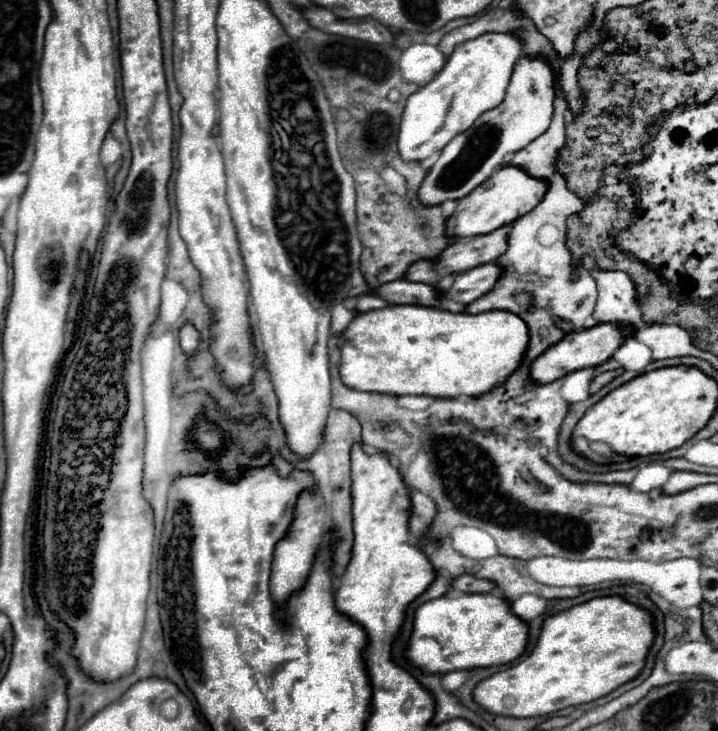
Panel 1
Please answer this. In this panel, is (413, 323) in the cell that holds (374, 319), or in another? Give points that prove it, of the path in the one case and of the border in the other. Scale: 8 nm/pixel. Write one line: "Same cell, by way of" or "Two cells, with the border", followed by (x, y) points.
Same cell, by way of (392, 319)

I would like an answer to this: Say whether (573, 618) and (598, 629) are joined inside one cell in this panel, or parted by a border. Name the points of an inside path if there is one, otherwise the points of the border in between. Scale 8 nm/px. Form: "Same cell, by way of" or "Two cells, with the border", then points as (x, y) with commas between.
Same cell, by way of (591, 631)

